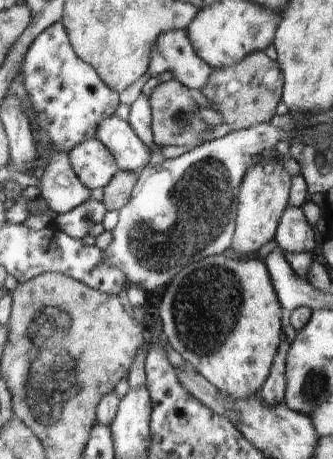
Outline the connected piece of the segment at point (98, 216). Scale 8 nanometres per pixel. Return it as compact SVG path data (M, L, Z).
M95 190L90 199L71 209L69 212L53 216L52 222L56 222L58 227L72 239L81 240L95 223L101 223L107 209L103 204L103 190Z

